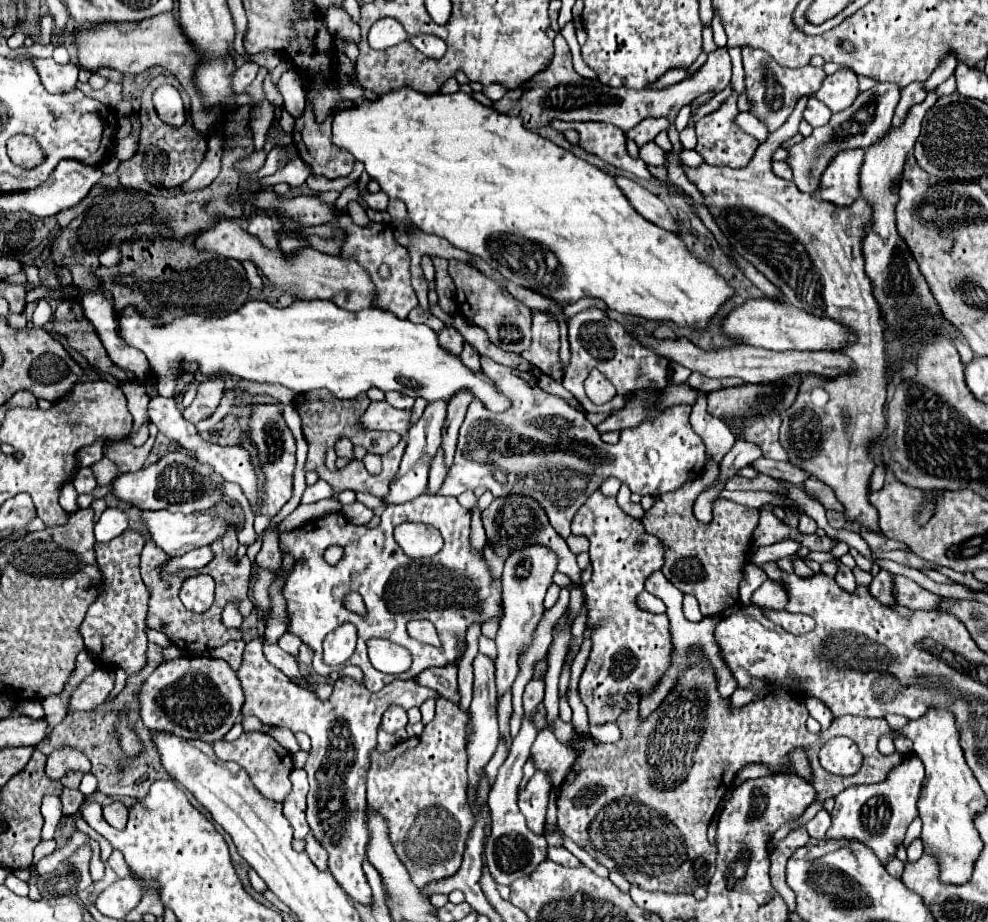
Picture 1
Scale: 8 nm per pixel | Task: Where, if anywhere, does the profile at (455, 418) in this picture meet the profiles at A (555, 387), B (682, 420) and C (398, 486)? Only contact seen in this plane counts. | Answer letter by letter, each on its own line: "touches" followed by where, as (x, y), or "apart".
A: apart
B: touches (458, 433)
C: touches (443, 425)

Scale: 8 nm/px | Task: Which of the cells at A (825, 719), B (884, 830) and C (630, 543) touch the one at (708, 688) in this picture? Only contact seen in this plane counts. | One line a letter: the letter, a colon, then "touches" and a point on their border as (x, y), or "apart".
A: touches (806, 707)
B: touches (871, 782)
C: touches (628, 703)

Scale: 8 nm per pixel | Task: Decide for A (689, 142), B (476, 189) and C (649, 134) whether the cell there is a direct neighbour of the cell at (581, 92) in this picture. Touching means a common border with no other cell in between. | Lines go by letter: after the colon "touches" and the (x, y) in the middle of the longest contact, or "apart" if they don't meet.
A: touches (680, 141)
B: touches (516, 116)
C: touches (650, 116)

